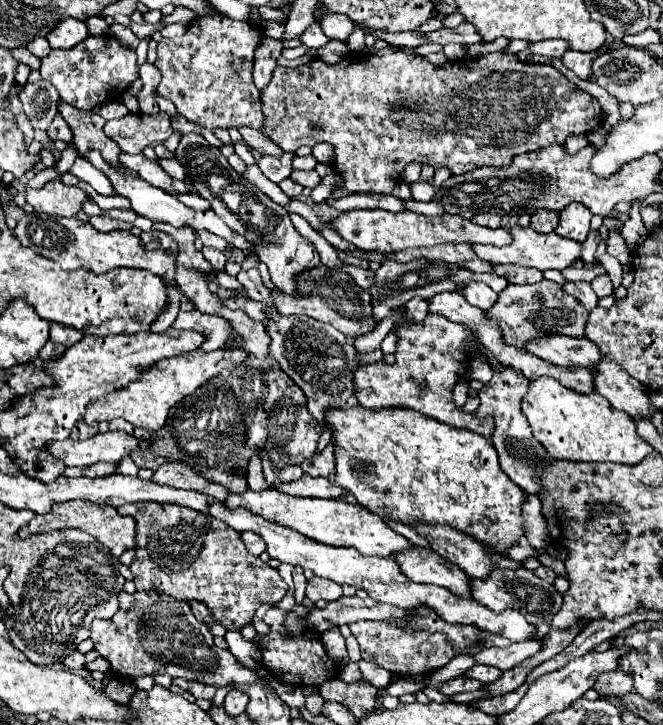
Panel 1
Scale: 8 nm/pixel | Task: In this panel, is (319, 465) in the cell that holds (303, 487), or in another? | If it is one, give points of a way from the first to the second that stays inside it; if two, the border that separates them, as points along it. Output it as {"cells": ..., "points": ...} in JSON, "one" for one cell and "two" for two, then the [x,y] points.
{"cells":"two","points":[[303,473],[311,474],[313,475],[313,477],[327,478],[330,482],[335,483]]}

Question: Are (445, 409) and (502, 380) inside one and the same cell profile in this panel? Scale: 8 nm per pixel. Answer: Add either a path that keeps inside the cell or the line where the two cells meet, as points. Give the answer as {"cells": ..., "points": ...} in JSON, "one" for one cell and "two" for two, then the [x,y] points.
{"cells":"two","points":[[475,413],[479,419],[489,415],[494,418],[495,428],[494,432],[491,433],[490,440]]}

